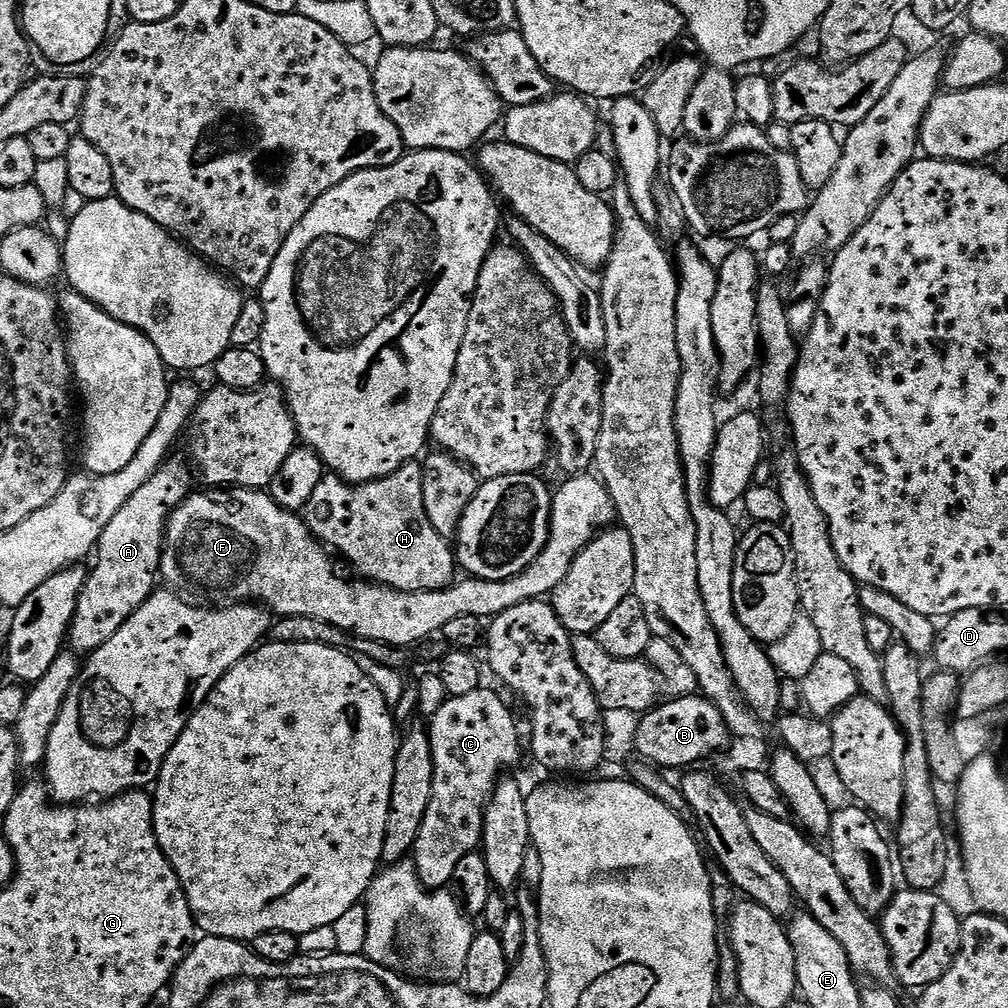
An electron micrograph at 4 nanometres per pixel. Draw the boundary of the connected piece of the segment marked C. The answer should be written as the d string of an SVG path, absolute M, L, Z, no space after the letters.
M481 686L474 690L474 694L462 694L461 696L448 696L445 704L432 716L432 728L427 729L428 737L434 750L434 794L430 794L430 806L426 806L426 818L422 818L422 826L418 830L418 842L412 848L410 857L416 865L418 878L428 888L448 888L454 881L454 870L458 867L458 862L466 858L468 852L477 851L481 847L484 838L484 807L488 804L492 792L496 788L497 780L501 779L503 768L512 768L520 760L520 732L516 729L516 720L512 717L510 709L504 705L504 700L496 692L487 692L487 687Z

